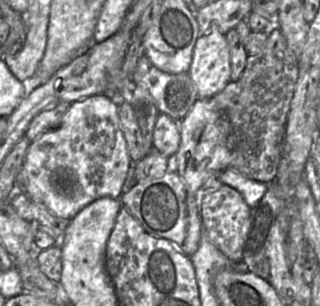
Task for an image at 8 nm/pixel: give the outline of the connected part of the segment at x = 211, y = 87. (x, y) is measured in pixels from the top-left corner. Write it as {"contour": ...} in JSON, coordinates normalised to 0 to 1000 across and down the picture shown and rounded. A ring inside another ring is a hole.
{"contour":[[[675,88],[625,111],[609,137],[588,242],[619,320],[656,320],[719,265],[722,206],[703,111]]]}

